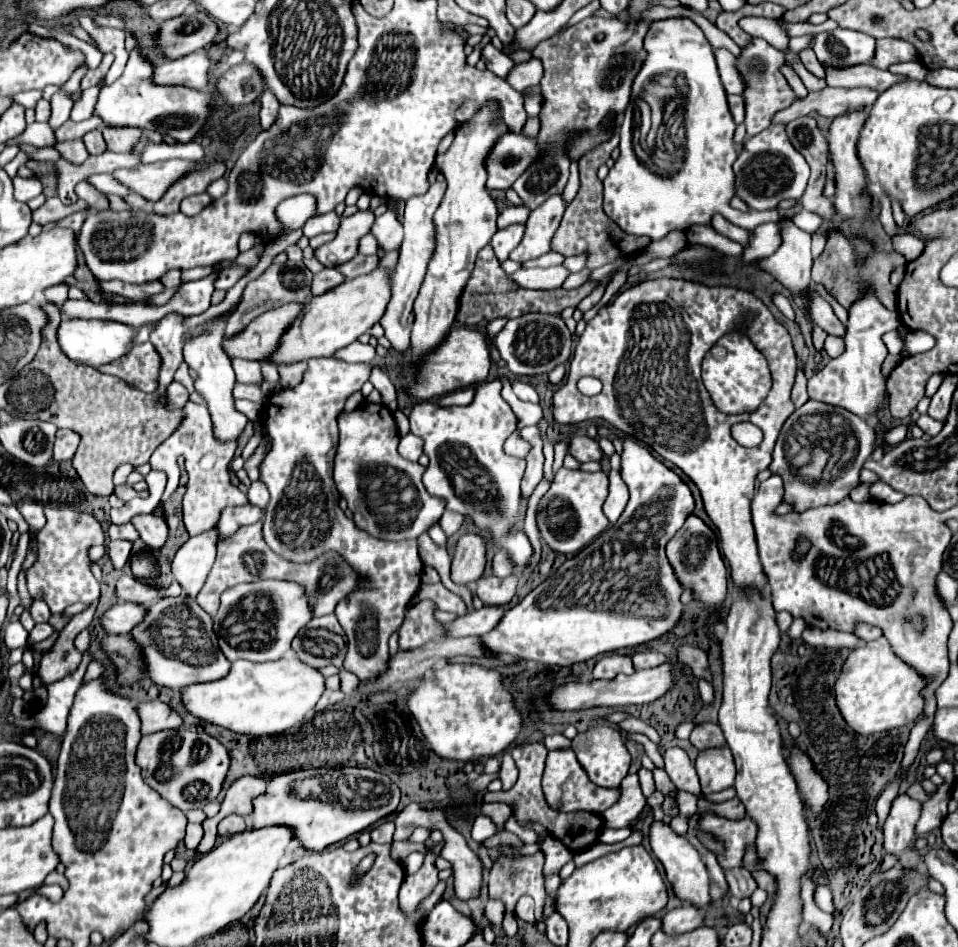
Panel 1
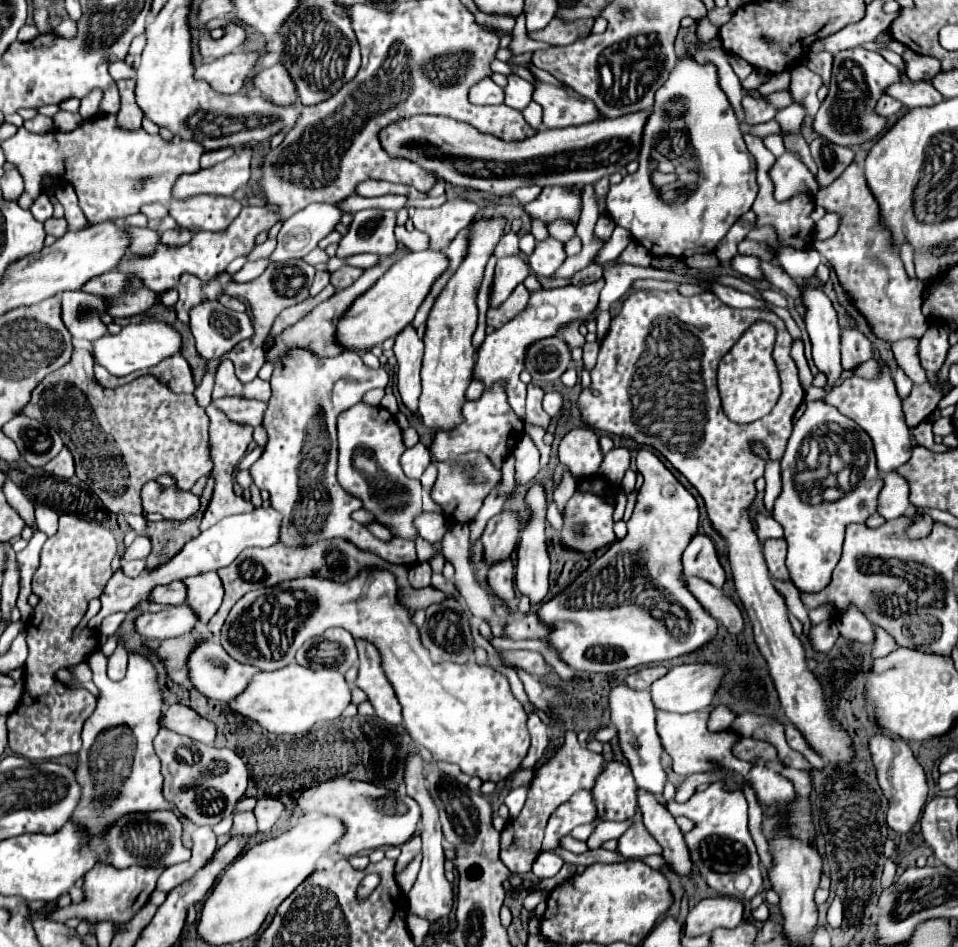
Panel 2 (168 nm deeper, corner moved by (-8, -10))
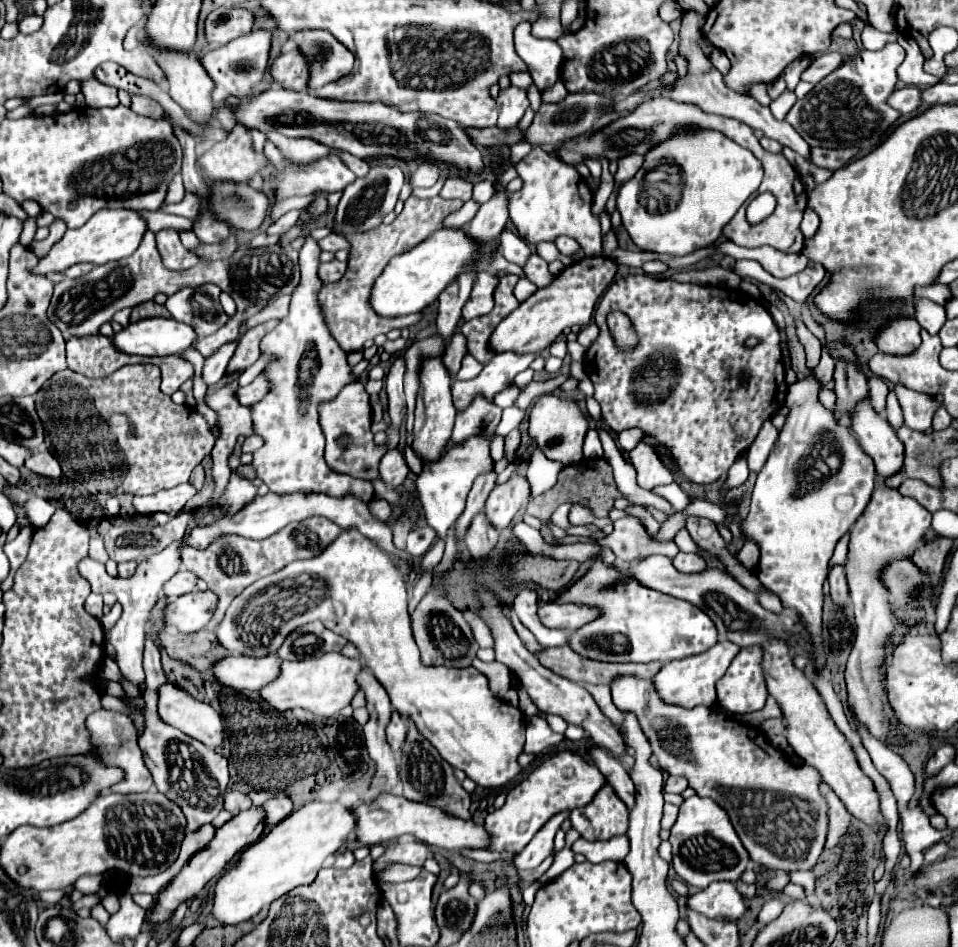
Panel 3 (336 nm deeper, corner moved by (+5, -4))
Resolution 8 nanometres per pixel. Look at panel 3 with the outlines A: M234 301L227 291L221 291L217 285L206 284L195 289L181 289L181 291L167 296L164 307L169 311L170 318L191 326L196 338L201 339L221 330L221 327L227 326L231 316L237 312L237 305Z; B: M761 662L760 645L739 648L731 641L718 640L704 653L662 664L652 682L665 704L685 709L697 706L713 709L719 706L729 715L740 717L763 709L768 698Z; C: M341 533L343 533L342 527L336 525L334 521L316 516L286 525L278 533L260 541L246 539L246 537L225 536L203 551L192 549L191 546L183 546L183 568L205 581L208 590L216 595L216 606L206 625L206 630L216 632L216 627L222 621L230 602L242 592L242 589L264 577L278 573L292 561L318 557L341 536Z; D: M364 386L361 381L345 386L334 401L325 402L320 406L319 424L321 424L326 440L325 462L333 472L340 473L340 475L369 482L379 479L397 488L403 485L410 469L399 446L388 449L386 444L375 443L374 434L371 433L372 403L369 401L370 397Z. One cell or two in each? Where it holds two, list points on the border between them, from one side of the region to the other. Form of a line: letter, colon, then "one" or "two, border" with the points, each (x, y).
A: two, border (222, 291), (219, 294), (218, 301), (220, 307), (230, 317)
B: two, border (740, 648), (732, 658), (726, 671), (715, 683), (716, 701), (719, 705)
C: one
D: two, border (388, 449), (382, 455), (377, 467), (379, 478)

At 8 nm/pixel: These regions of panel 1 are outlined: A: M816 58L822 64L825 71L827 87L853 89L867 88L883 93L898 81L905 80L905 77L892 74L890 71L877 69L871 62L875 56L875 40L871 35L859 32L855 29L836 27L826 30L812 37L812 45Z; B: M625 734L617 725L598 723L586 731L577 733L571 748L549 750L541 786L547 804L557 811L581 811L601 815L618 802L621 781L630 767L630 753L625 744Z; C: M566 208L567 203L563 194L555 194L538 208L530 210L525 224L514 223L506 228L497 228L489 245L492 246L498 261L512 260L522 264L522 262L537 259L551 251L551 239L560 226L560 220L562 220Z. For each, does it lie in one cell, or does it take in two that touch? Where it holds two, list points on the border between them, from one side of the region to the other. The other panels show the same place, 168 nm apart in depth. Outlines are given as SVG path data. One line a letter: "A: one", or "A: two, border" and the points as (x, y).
A: two, border (870, 64), (867, 62), (857, 63), (845, 67), (829, 65), (827, 63), (822, 65)
B: two, border (571, 748), (579, 764), (593, 782), (602, 787), (620, 786)
C: two, border (525, 224), (522, 238), (508, 254), (509, 259)

